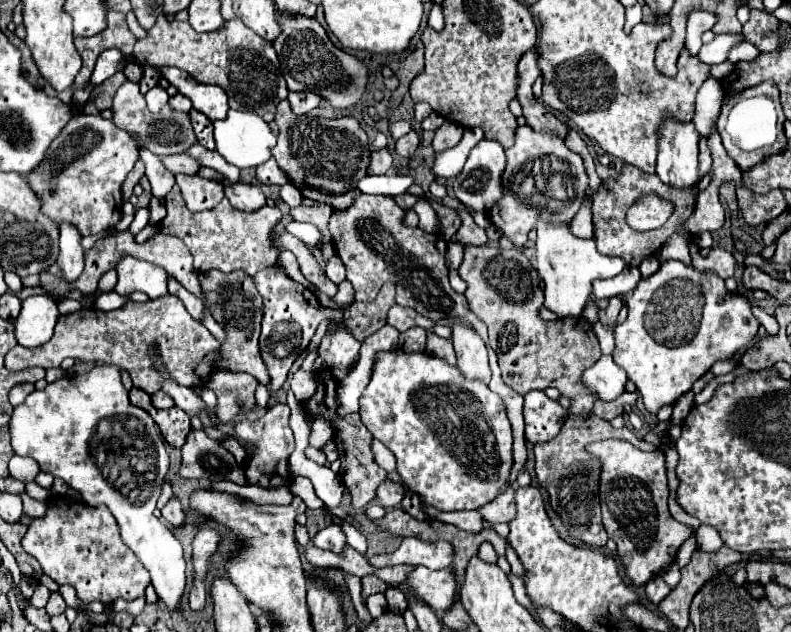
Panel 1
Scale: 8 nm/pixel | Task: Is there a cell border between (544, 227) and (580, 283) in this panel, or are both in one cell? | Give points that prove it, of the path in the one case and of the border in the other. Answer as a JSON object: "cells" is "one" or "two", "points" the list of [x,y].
{"cells":"one","points":[[566,254]]}

